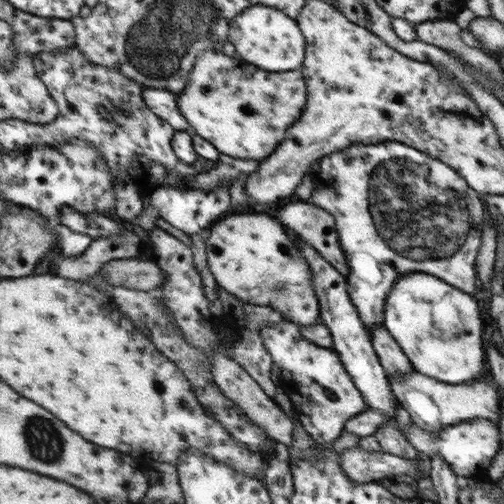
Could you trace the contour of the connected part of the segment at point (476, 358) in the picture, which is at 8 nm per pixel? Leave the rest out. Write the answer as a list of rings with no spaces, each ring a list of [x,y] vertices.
[[[411,272],[410,275],[398,278],[386,300],[386,318],[383,324],[411,360],[416,372],[455,385],[482,380],[484,348],[482,348],[482,320],[478,312],[478,302],[472,295],[462,292],[455,285],[423,272]]]

